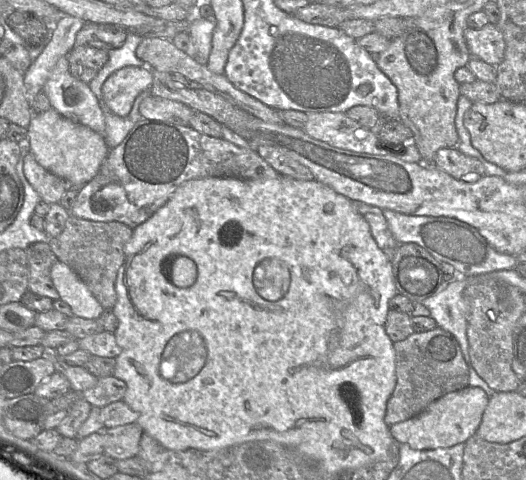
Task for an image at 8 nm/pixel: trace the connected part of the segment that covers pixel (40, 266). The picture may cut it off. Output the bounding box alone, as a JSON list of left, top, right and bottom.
[25,241,60,301]

